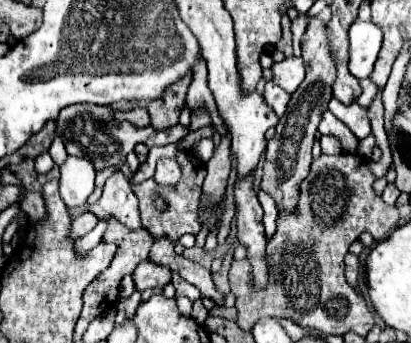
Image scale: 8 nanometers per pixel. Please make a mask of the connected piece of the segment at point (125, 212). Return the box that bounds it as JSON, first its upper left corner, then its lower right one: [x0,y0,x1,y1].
[88,171,142,229]

